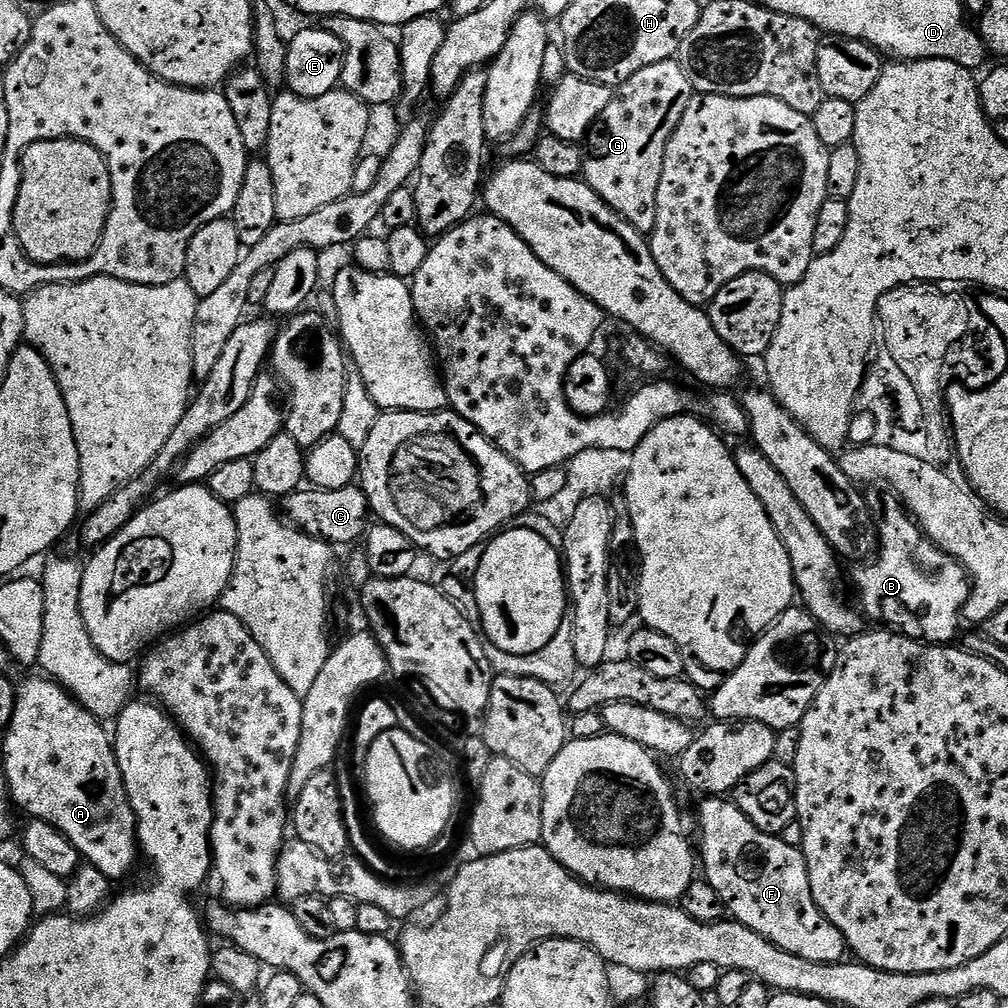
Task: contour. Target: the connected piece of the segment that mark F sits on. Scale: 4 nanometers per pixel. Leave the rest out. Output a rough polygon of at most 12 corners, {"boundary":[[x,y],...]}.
{"boundary":[[728,798],[700,804],[698,860],[727,915],[839,964],[804,853]]}

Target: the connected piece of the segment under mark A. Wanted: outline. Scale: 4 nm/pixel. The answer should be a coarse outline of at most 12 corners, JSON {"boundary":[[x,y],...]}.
{"boundary":[[51,678],[18,688],[8,795],[119,882],[138,860],[113,737]]}

